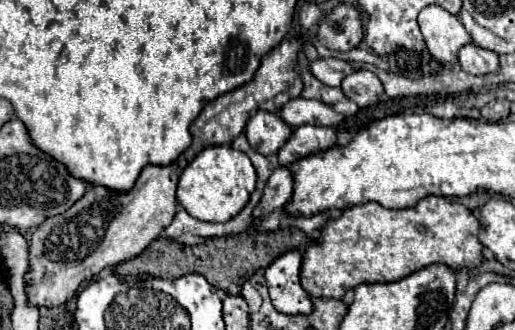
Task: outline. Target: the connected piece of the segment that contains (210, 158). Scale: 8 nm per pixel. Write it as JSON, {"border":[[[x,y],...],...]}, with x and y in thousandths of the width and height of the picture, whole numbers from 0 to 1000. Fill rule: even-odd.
{"border":[[[406,442],[355,515],[344,564],[344,600],[375,661],[398,673],[441,673],[472,636],[495,576],[495,552],[499,527],[480,467],[449,442]]]}

